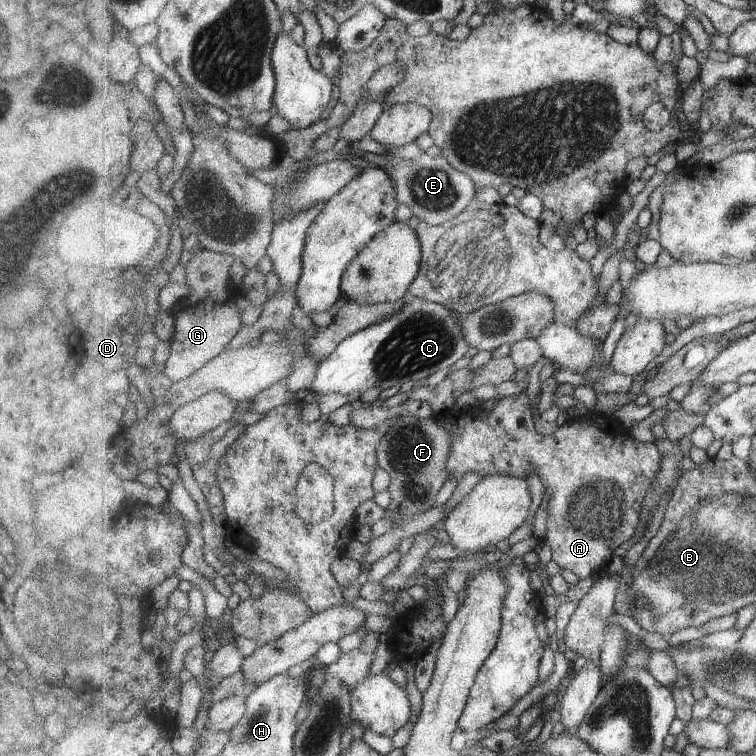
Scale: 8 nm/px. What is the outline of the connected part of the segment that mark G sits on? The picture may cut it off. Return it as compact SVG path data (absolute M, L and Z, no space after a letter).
M203 250L193 252L192 259L187 263L187 281L192 292L173 309L176 330L170 342L171 358L165 365L167 377L171 376L174 383L192 376L220 356L244 328L241 324L243 313L236 306L236 300L243 294L231 282L229 272L236 259L223 252Z

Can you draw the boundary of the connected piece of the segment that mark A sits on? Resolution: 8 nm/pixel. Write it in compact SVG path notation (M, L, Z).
M525 391L502 398L491 411L483 410L477 418L470 418L470 414L462 415L456 411L447 413L441 426L452 431L452 457L448 460L450 479L462 479L469 472L477 472L484 477L509 474L517 478L527 478L533 472L538 474L550 496L545 539L551 548L552 560L561 570L570 570L579 579L595 577L597 572L606 570L615 550L638 534L645 494L649 492L649 486L653 484L656 474L661 472L663 454L659 448L654 443L633 439L610 416L597 420L572 420L560 426L557 432L541 436L535 430L531 400Z

